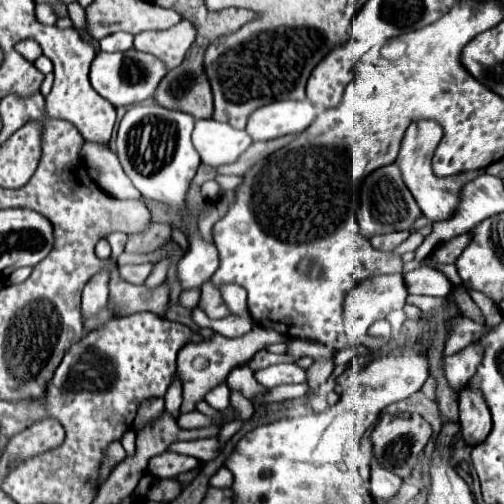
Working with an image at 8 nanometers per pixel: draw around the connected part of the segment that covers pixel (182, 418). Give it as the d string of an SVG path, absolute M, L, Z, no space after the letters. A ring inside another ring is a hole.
M191 411L191 413L179 415L177 425L179 425L181 429L197 429L197 427L213 425L213 423L211 423L211 419L209 419L209 417L205 417L203 413L199 413L199 411Z

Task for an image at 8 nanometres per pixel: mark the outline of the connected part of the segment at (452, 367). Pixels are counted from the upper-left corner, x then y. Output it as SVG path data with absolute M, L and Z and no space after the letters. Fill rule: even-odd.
M473 343L473 345L465 347L463 351L455 353L453 357L445 357L445 375L447 375L449 383L457 391L461 391L469 383L469 379L475 375L481 359L483 359L481 343Z

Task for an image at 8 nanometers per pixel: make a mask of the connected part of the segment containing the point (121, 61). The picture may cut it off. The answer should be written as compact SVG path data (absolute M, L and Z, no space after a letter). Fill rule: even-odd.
M129 49L127 53L103 53L101 51L91 63L89 77L91 77L93 89L101 97L105 97L113 107L119 107L119 105L133 105L133 103L141 103L149 99L153 91L157 89L159 81L165 77L165 73L167 69L157 57Z

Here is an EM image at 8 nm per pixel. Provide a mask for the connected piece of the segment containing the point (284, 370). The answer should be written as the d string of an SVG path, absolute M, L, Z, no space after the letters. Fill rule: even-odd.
M277 363L267 369L261 369L255 373L255 379L265 385L267 389L287 383L303 383L305 381L305 369L293 365L293 363Z

